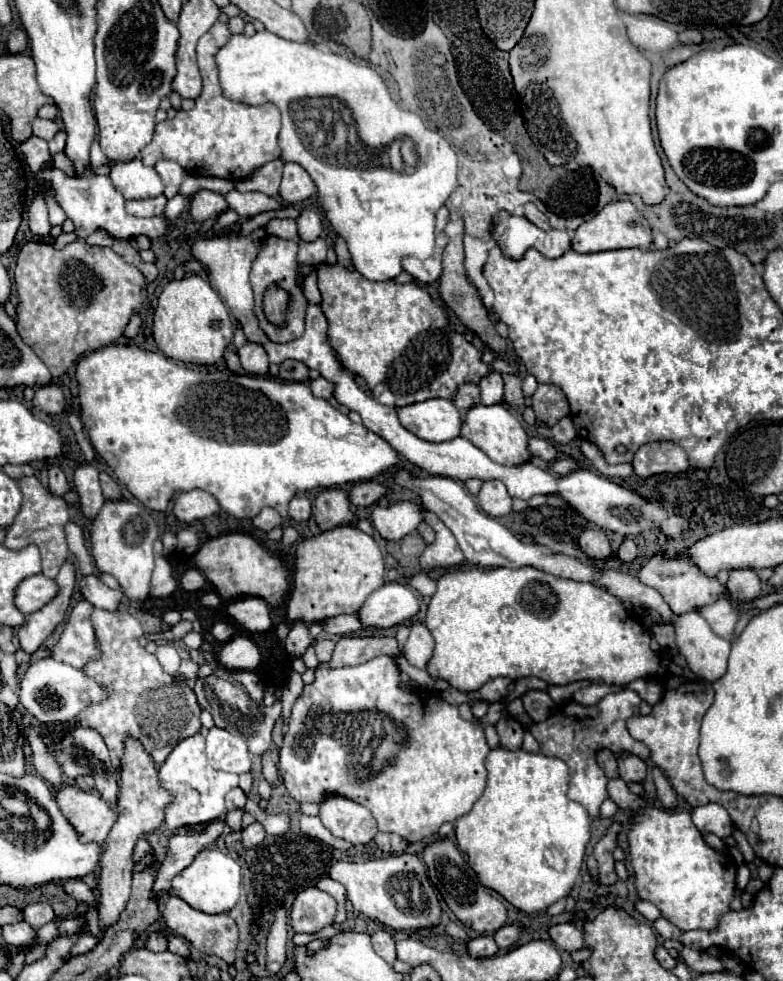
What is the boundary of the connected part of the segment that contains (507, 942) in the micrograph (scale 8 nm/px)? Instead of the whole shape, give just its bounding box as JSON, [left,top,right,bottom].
[494,925,520,949]

